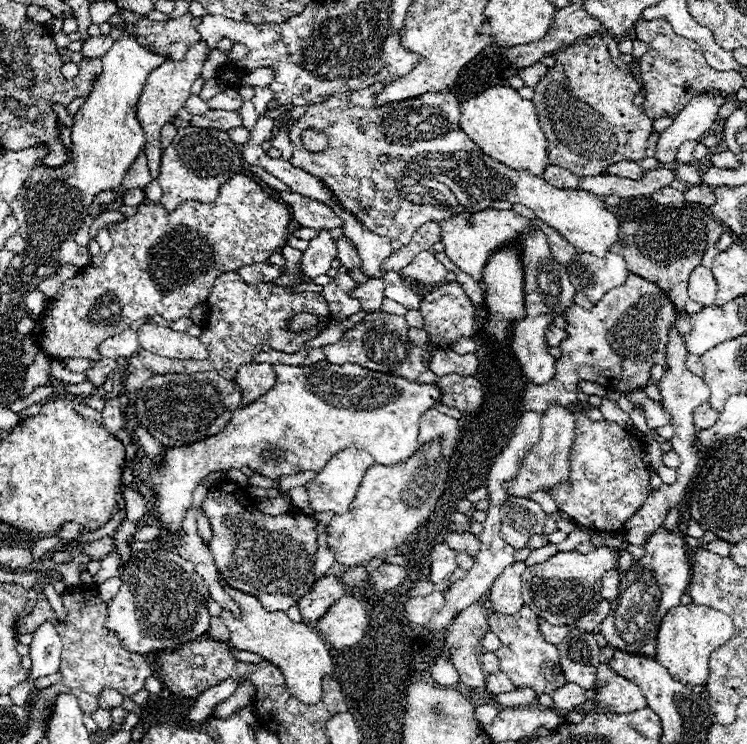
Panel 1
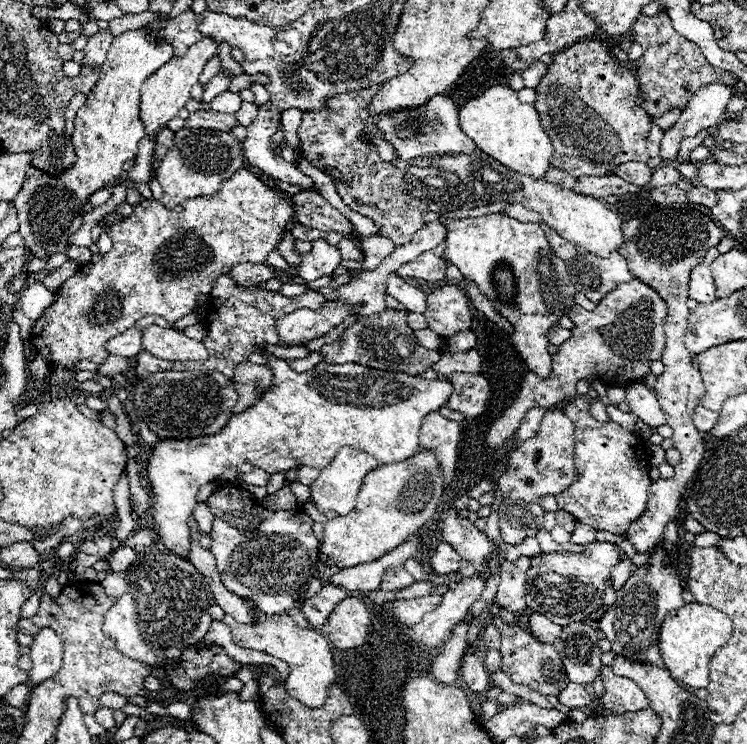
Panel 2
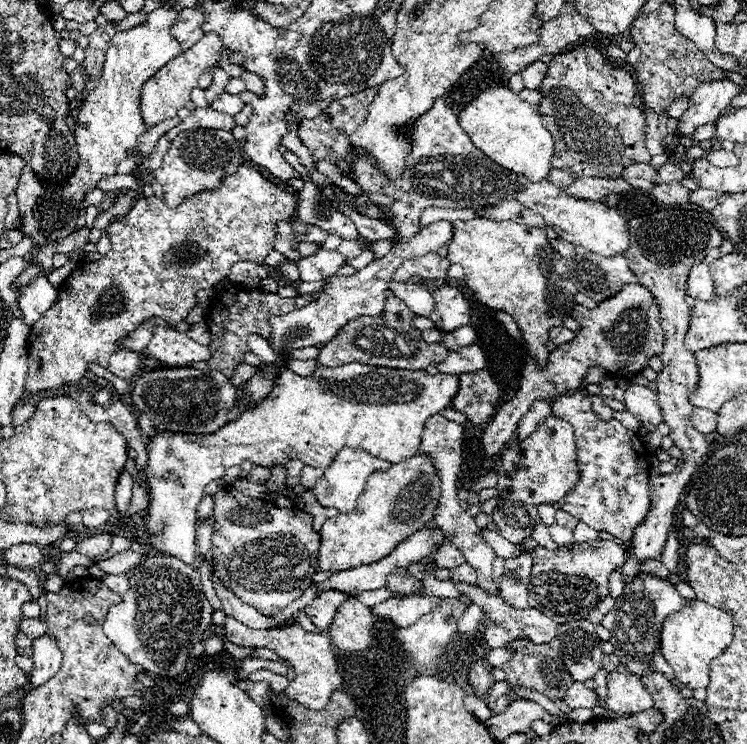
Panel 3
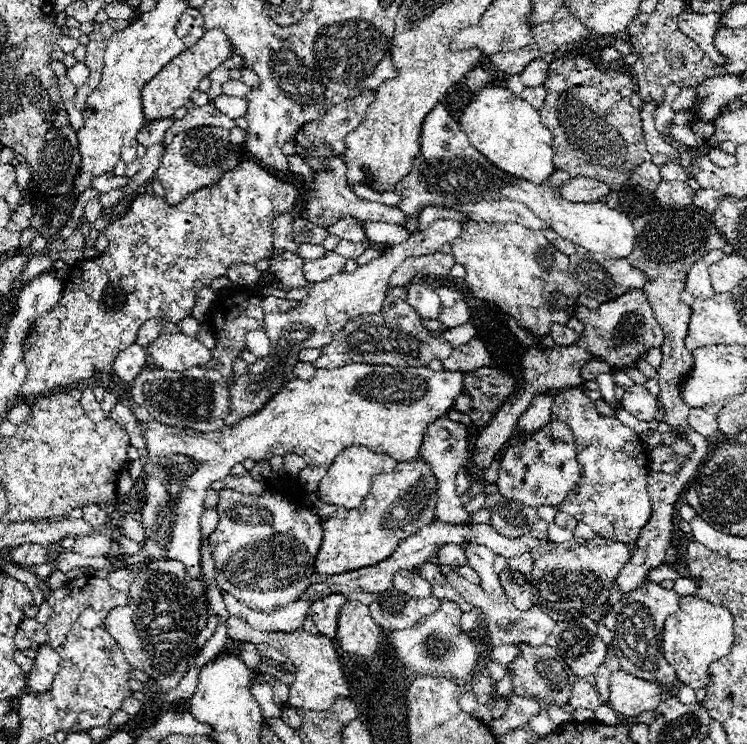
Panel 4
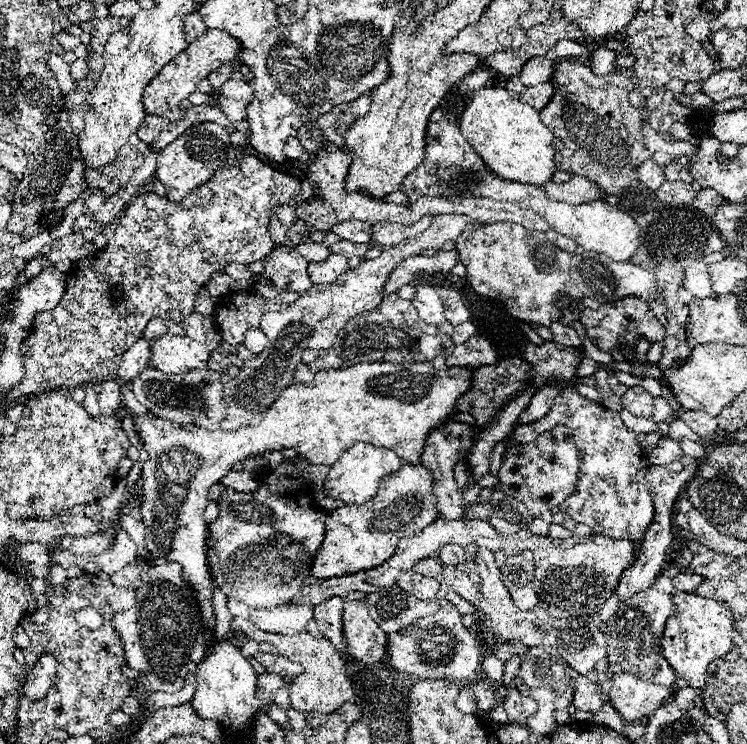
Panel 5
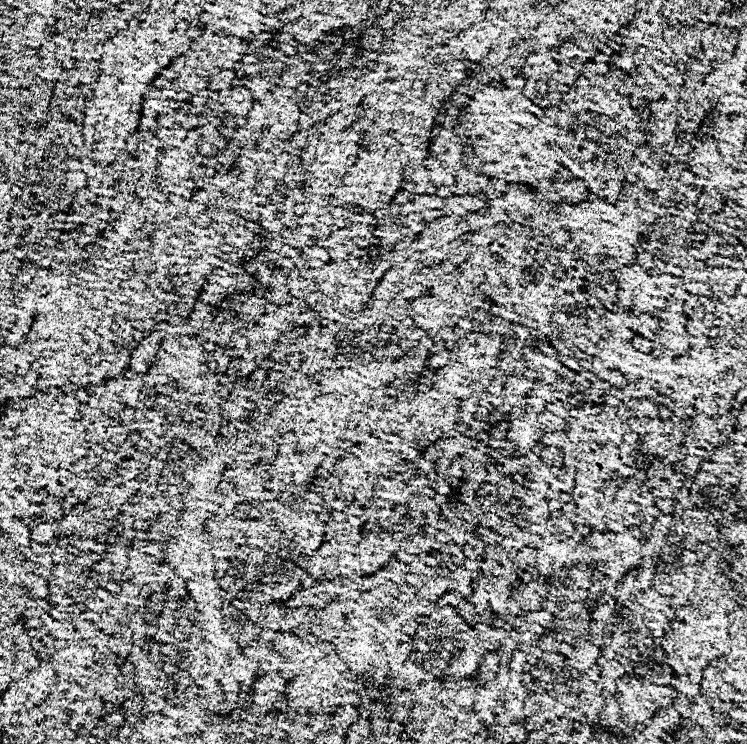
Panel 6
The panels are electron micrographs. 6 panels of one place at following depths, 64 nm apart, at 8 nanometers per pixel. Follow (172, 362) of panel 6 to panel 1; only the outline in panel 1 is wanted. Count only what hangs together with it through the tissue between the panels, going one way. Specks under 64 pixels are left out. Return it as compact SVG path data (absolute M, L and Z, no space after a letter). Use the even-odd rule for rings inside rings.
M144 324L138 330L138 342L144 350L176 360L206 360L208 352L198 338L158 324Z

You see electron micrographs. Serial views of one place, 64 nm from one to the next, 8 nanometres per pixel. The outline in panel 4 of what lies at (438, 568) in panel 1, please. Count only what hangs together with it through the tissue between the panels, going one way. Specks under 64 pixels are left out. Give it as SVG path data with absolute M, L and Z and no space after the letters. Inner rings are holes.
M446 544L438 550L438 564L440 566L466 566L466 554L464 548L458 544Z

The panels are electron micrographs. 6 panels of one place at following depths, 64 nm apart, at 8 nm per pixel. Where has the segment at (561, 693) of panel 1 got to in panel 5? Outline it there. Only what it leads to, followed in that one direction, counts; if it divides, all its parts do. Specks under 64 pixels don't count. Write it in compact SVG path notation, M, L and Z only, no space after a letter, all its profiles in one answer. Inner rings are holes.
M578 676L572 706L574 706L576 710L596 712L602 704L604 704L604 698L602 698L602 694L598 692L596 684L594 684L594 682L590 682L586 676Z

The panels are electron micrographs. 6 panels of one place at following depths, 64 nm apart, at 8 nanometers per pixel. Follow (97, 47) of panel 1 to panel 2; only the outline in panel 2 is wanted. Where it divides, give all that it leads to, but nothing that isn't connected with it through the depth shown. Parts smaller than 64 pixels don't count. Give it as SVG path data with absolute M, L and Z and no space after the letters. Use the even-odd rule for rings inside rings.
M109 29L100 30L98 34L90 36L86 48L82 50L82 52L84 52L84 62L82 62L82 66L100 68L102 62L106 60L106 52L108 52L108 48L112 46L112 39L113 36L110 34Z

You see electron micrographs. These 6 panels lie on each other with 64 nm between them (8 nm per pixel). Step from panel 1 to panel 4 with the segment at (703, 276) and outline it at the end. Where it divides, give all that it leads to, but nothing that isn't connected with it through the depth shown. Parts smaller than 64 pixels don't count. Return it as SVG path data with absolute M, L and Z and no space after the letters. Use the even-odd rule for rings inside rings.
M702 260L694 262L690 266L690 270L686 274L686 292L690 292L694 298L702 298L702 300L708 300L710 296L714 296L708 266Z

